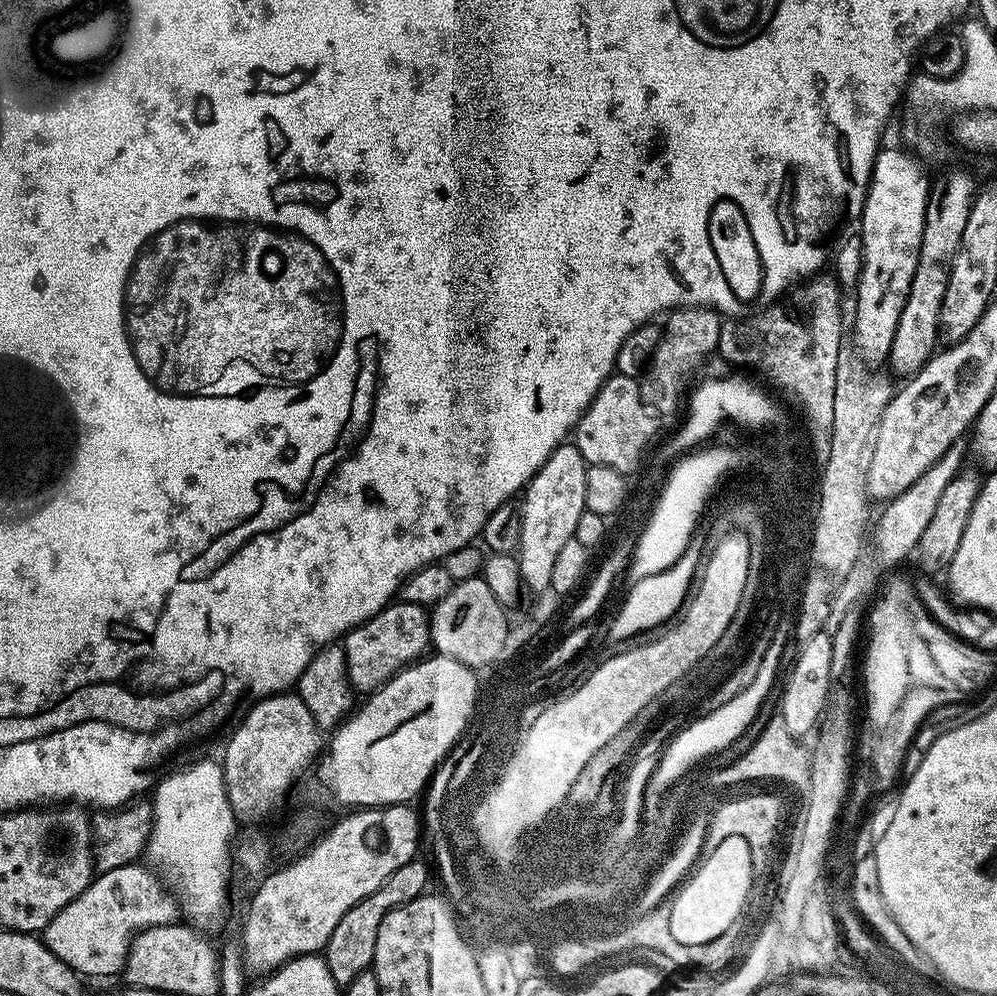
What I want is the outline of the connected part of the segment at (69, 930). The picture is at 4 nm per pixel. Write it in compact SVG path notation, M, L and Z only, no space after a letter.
M137 862L101 872L42 930L48 949L81 977L112 976L123 973L128 947L136 933L150 926L175 924L178 920L176 897L151 867Z

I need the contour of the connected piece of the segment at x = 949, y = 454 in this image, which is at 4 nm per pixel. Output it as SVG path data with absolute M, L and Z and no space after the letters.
M959 440L954 443L934 466L930 466L930 469L922 474L921 478L916 479L907 490L893 497L883 507L885 510L877 522L874 532L876 544L874 552L880 566L881 564L894 566L915 551L916 544L921 540L922 531L926 530L926 526L930 524L930 520L934 516L935 507L938 506L943 491L963 469L964 452L966 456L966 446L963 441Z

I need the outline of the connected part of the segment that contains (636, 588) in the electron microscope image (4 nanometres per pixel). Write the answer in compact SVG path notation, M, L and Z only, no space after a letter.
M694 534L690 538L686 550L678 558L678 562L674 562L674 566L670 566L658 574L650 574L650 578L635 581L631 585L632 589L629 590L628 597L624 600L624 605L617 610L616 617L612 620L613 638L628 640L631 636L638 635L639 632L648 632L651 628L659 629L661 626L667 625L685 607L705 559L704 540L700 534Z

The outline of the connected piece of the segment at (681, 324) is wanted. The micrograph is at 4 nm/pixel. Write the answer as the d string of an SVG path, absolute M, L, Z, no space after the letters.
M677 308L669 311L666 319L668 321L662 324L660 341L656 343L652 359L639 377L642 402L661 417L674 415L680 403L685 403L692 375L703 366L708 355L713 355L718 346L722 323L721 313L715 308Z

